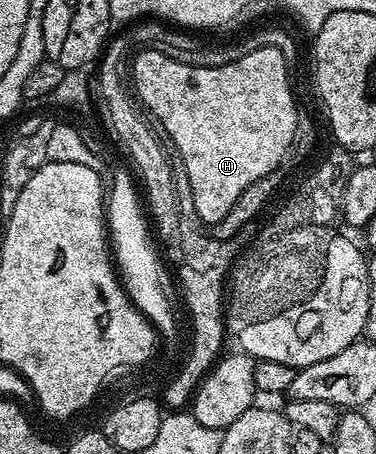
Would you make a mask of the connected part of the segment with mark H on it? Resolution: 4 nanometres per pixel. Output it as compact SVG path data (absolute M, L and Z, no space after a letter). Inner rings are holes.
M272 45L256 47L238 61L211 68L180 64L165 54L149 50L141 51L134 58L133 91L141 107L161 124L172 142L176 142L176 150L180 150L180 158L184 158L184 170L188 170L192 202L203 225L218 224L220 218L236 206L236 198L240 198L252 182L271 175L274 167L285 158L290 143L291 146L295 143L300 122L298 108L294 105L294 92L290 89L289 70L280 50Z

